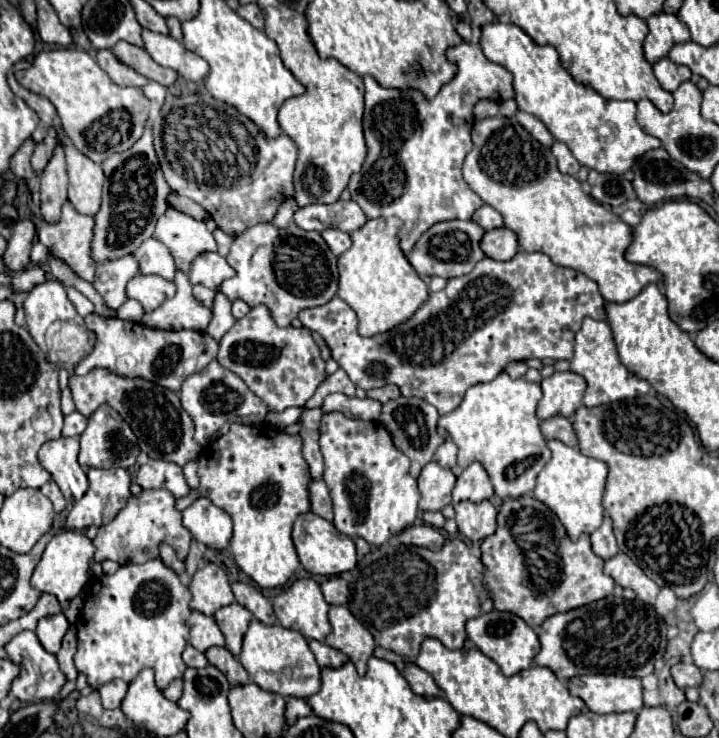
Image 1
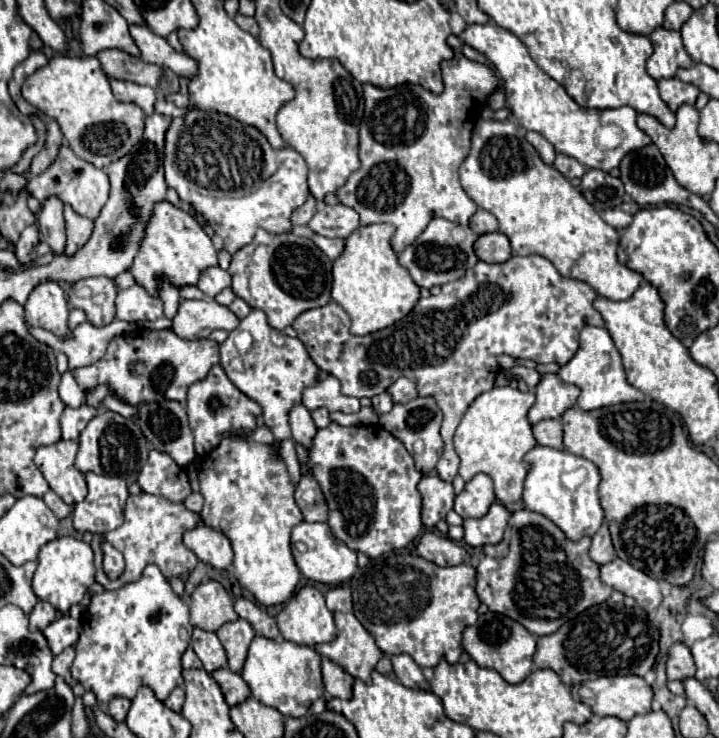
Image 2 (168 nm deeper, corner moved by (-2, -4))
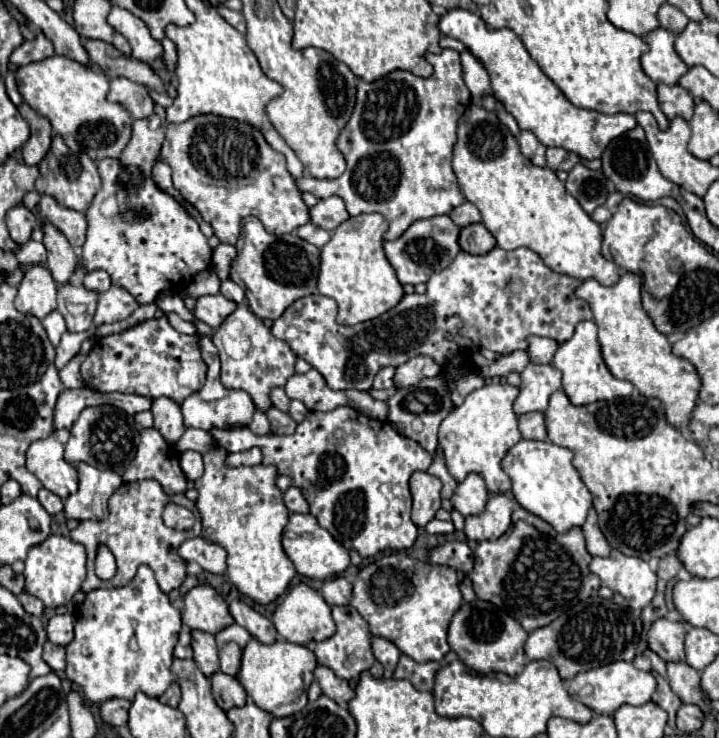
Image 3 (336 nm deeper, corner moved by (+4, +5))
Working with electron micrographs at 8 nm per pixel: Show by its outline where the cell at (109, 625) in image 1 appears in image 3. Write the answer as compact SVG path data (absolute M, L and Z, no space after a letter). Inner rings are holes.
M140 565L128 585L94 589L86 595L78 609L74 639L66 645L66 677L82 687L90 703L102 703L114 697L132 701L138 691L160 697L176 681L170 667L180 629L180 611L158 587L152 569ZM134 625L138 625L138 629ZM134 637L138 637L136 651L130 649L130 639Z

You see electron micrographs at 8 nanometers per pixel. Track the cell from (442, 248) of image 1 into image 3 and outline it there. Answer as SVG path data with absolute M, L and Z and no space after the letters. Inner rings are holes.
M440 215L412 223L396 241L384 241L384 251L390 265L396 269L400 283L418 285L426 283L432 273L442 271L456 259L456 255L460 253L458 237L460 237L460 227L456 227L456 223L452 223L448 215Z

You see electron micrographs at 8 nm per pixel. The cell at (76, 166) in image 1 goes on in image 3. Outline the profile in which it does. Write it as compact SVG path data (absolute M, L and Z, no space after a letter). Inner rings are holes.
M56 135L52 139L52 147L48 155L40 161L40 175L36 179L36 191L40 195L52 195L64 207L70 207L74 211L86 211L100 187L102 187L102 181L100 181L96 163L84 153L72 153L62 141L62 137Z

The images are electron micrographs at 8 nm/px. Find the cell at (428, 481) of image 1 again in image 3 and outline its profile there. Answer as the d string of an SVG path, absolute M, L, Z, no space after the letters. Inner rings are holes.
M416 471L410 477L410 491L412 491L412 521L416 525L426 525L434 519L436 511L440 509L440 501L442 501L442 483L440 479L436 479L434 475L426 473L426 471Z

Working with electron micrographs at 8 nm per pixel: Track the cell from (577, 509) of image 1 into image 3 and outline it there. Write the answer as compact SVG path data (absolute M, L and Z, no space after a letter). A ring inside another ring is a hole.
M520 439L502 459L502 469L512 479L514 499L530 513L548 521L556 531L564 533L576 525L584 525L588 509L592 507L592 495L580 473L572 465L574 453L552 441L528 441Z

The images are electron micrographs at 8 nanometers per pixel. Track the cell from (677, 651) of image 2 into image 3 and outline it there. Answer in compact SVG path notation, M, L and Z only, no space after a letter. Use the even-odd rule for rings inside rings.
M658 619L652 623L648 631L648 645L666 663L676 663L686 659L684 637L686 637L686 631L682 623L676 623L670 619Z

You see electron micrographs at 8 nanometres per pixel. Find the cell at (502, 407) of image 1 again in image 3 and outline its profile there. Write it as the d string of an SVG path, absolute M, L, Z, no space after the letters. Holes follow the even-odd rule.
M502 381L488 383L472 391L466 401L460 407L454 407L442 421L438 447L444 451L448 471L456 481L464 481L468 473L478 473L484 477L490 493L506 493L512 489L512 481L502 469L502 459L522 439L518 431L518 415L512 409L518 391L518 387Z

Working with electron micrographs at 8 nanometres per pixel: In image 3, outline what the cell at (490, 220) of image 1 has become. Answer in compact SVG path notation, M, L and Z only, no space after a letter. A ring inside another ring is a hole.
M462 203L460 207L456 207L456 209L452 209L450 211L450 219L458 225L458 227L468 227L468 225L472 225L472 223L480 223L482 221L482 215L480 215L480 211L478 211L478 207L476 205L472 205L472 203Z

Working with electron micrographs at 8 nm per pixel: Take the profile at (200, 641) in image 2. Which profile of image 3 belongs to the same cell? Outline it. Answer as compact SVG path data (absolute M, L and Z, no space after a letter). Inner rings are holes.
M192 631L192 649L194 649L194 661L206 677L210 677L220 669L218 649L212 633Z

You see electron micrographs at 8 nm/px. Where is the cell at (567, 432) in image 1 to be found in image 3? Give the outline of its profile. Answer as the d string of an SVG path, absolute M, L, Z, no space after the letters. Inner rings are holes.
M524 413L518 417L518 421L520 421L518 427L520 427L522 439L538 439L538 441L548 439L544 413Z

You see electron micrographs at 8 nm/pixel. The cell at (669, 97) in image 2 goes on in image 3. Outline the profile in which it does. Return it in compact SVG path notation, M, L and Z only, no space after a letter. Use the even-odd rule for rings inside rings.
M658 85L658 101L668 119L674 119L676 115L684 117L690 121L692 109L694 109L694 99L692 93L680 85Z

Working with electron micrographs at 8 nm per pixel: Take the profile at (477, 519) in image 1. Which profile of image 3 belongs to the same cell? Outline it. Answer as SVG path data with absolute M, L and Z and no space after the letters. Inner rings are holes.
M492 495L486 503L486 509L480 515L466 517L464 533L468 539L484 541L498 539L512 523L512 501L506 495Z

